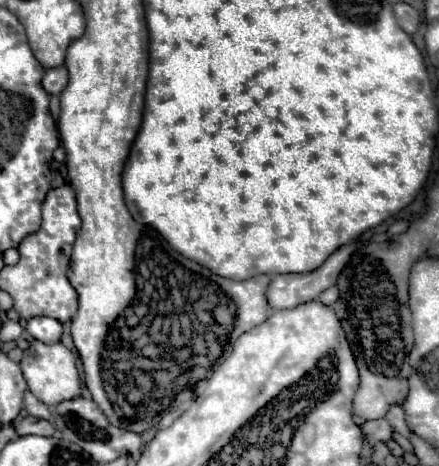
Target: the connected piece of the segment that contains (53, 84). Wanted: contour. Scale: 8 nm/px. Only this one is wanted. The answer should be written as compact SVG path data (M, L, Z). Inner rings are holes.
M65 66L47 68L41 84L49 94L59 94L59 90L63 90L63 86L67 84L67 68Z

